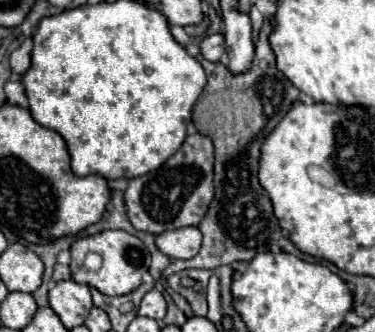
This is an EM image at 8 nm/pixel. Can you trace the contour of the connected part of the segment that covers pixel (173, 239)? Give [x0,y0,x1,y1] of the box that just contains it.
[156,226,202,260]

